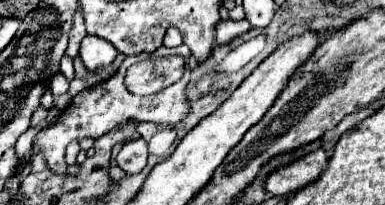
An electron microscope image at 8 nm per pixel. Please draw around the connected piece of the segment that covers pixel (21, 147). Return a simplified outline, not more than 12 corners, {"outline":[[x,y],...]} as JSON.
{"outline":[[47,120],[30,128],[18,138],[18,162],[26,162],[32,156],[36,134],[47,126]]}

